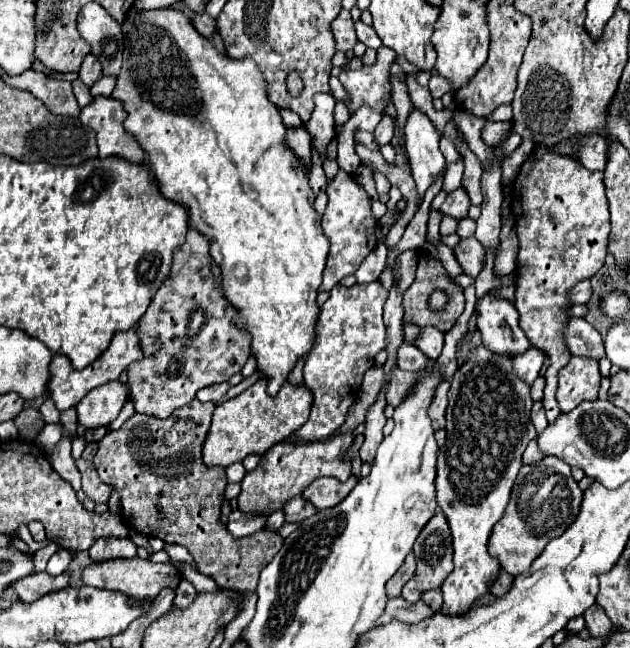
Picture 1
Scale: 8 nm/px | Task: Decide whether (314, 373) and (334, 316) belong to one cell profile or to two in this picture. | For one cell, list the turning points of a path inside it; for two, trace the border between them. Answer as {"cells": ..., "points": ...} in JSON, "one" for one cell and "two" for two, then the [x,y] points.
{"cells":"one","points":[[323,343]]}

